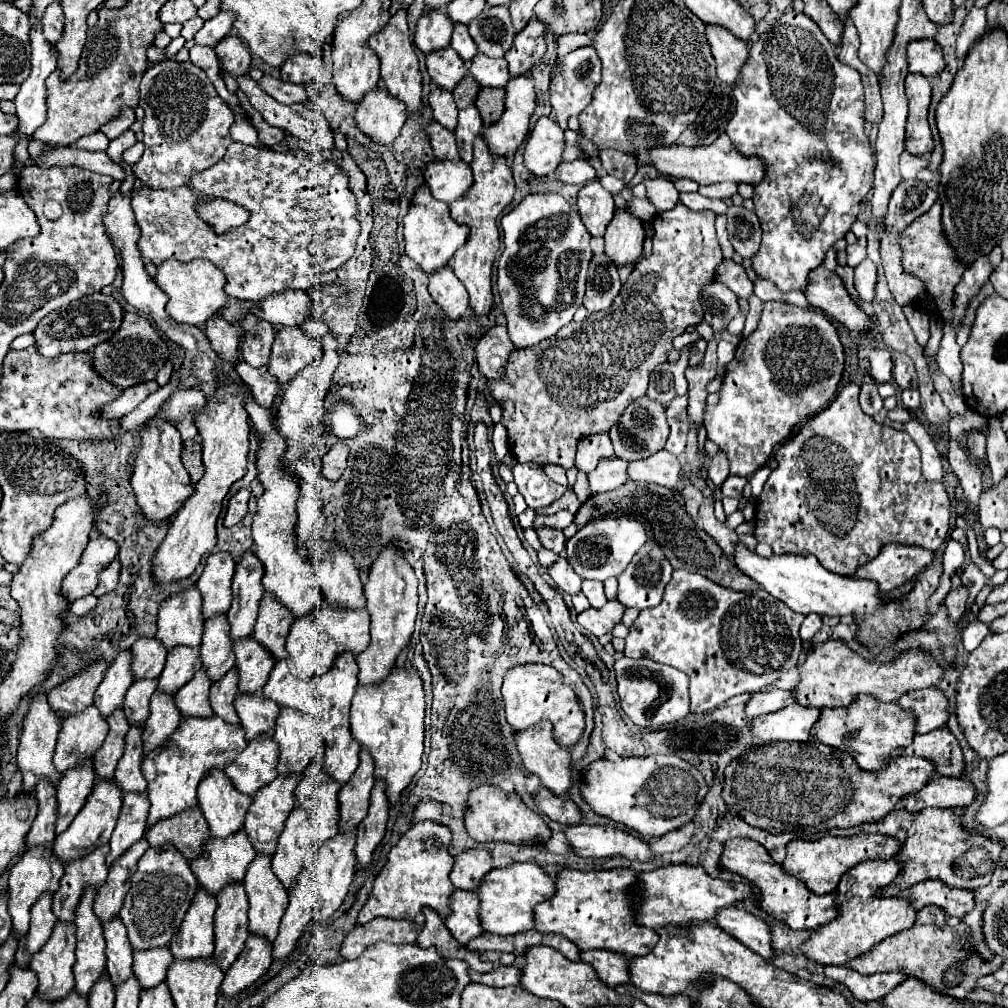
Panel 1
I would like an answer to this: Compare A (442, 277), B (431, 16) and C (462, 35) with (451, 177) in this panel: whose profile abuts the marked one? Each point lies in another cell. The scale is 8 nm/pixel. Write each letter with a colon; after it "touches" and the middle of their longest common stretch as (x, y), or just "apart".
A: apart
B: apart
C: apart

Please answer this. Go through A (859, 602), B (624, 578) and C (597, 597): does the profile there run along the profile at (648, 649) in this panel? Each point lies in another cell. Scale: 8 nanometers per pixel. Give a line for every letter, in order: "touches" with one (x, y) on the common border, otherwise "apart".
A: touches (782, 602)
B: touches (662, 596)
C: apart

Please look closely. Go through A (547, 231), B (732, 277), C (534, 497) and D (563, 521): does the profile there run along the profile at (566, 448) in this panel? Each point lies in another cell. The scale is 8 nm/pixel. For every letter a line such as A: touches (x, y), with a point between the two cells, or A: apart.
A: touches (547, 337)
B: touches (716, 268)
C: touches (529, 463)
D: apart

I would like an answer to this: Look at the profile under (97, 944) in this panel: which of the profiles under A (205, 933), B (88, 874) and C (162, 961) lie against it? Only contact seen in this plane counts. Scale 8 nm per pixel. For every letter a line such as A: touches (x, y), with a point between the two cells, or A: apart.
A: apart
B: touches (79, 899)
C: apart

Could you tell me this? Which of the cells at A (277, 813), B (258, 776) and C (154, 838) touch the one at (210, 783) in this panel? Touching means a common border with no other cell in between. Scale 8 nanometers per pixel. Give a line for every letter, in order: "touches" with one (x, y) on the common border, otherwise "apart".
A: touches (247, 811)
B: touches (235, 786)
C: touches (204, 819)

